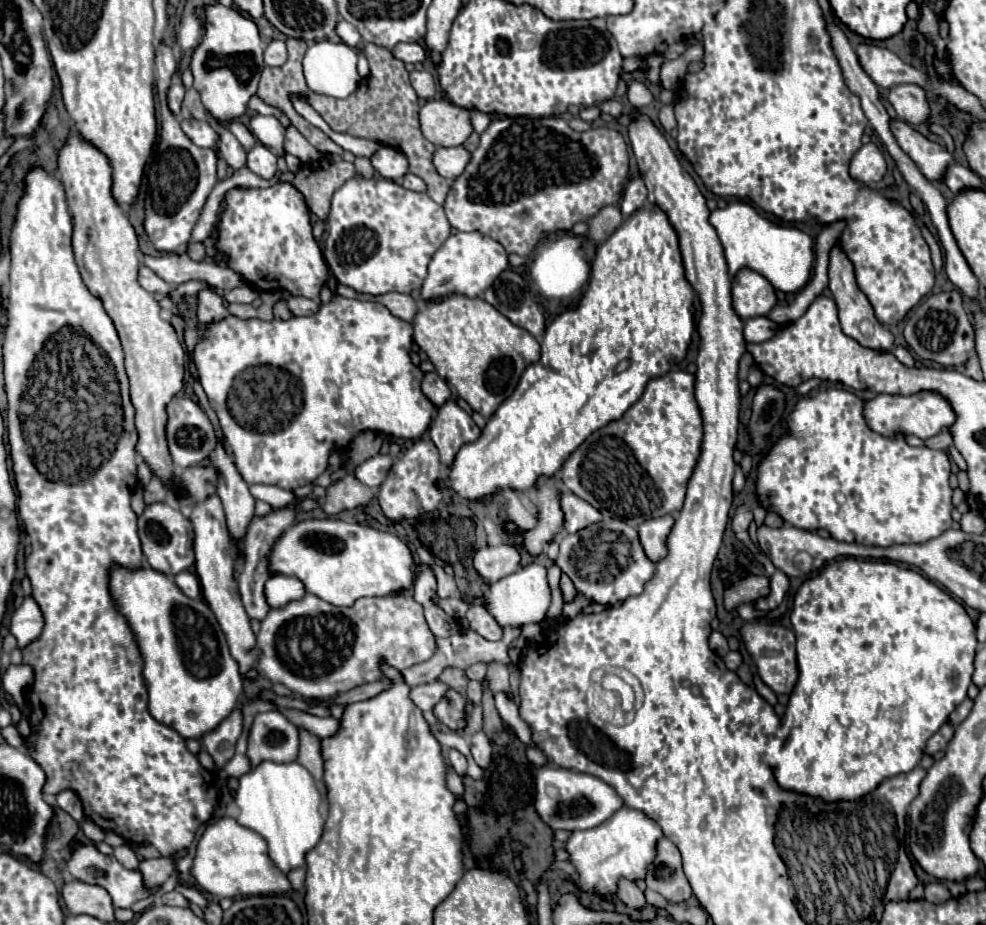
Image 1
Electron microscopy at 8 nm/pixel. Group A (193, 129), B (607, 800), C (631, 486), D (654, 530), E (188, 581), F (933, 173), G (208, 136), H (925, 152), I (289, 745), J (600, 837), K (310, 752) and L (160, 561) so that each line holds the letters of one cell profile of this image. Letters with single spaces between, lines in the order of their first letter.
A G
B
C
D
E
F H
I
J
K
L

